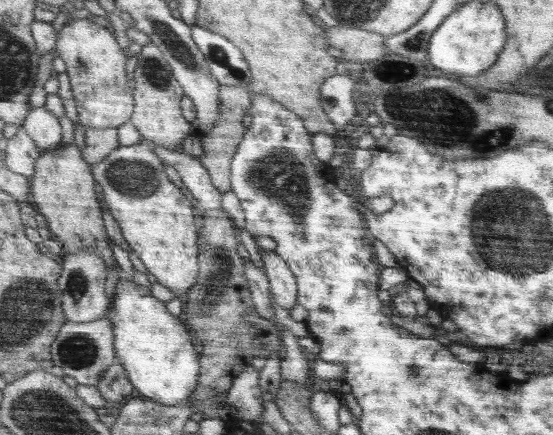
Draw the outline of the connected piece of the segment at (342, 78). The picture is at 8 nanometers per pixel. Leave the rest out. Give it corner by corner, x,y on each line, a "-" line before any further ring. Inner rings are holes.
350,74
334,75
321,86
321,105
339,130
351,124
351,120
357,115
354,89
354,79

